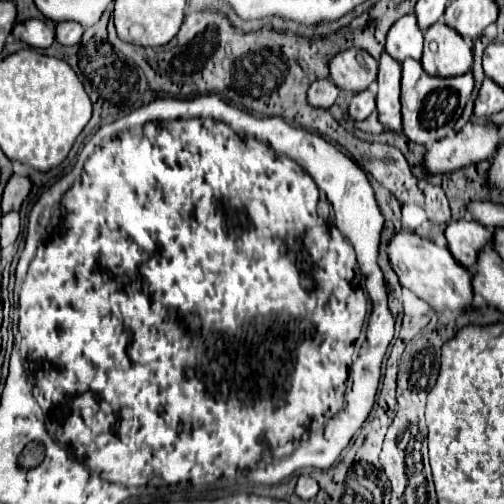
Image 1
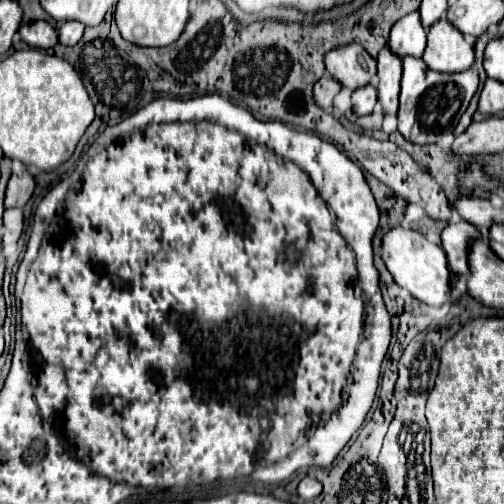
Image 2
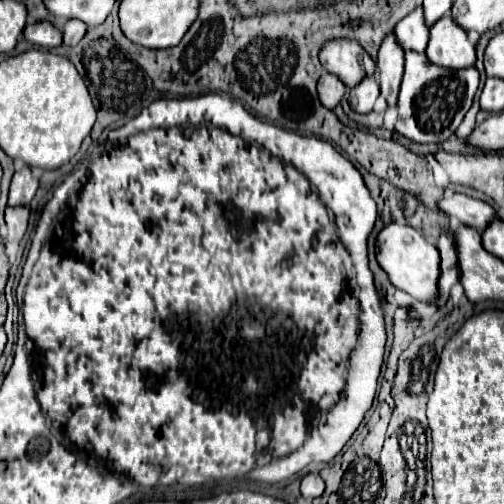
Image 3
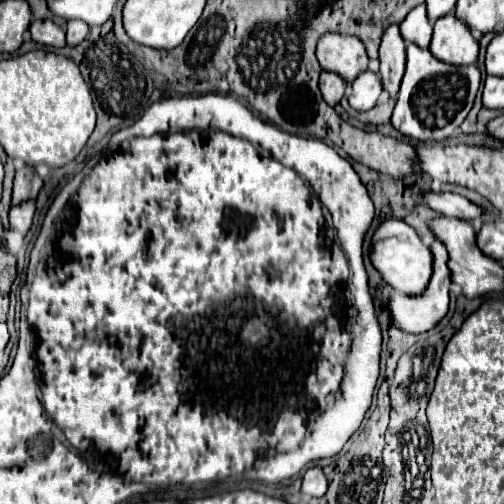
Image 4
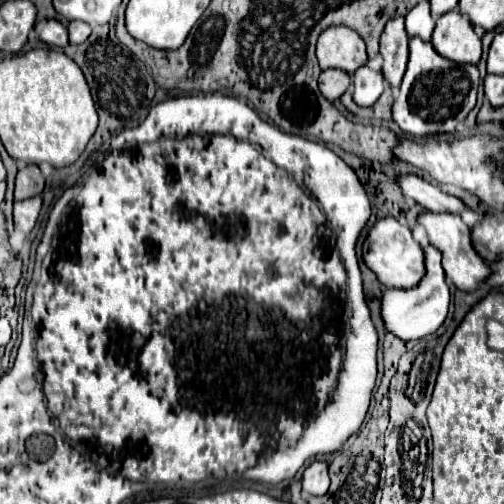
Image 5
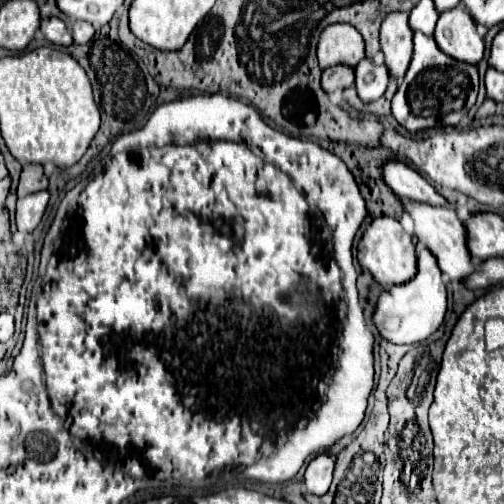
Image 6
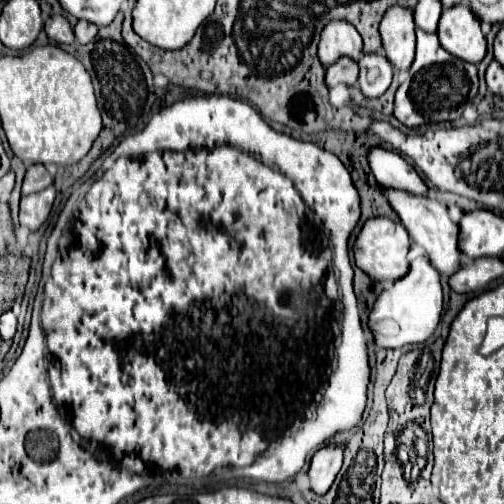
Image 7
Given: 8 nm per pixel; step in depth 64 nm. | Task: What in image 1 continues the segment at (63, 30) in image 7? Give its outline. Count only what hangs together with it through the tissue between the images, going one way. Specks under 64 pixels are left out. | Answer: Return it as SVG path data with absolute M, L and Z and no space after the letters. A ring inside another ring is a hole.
M42 20L18 22L12 30L12 36L32 48L48 48L54 42L54 30L50 30Z

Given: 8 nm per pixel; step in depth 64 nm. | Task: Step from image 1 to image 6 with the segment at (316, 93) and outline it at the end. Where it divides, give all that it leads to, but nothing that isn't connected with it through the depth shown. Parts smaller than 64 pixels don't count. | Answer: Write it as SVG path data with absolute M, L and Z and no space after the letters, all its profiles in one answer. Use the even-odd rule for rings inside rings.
M332 66L332 68L322 72L320 84L322 84L326 94L332 94L338 88L346 90L354 84L354 70L348 68L348 66Z

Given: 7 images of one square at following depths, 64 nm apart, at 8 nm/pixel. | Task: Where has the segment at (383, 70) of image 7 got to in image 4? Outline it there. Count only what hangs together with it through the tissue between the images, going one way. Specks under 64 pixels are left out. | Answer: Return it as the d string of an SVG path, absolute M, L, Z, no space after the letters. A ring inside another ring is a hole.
M366 70L352 82L352 94L348 96L348 102L354 110L366 112L376 106L380 92L382 92L382 82L376 78L374 72Z

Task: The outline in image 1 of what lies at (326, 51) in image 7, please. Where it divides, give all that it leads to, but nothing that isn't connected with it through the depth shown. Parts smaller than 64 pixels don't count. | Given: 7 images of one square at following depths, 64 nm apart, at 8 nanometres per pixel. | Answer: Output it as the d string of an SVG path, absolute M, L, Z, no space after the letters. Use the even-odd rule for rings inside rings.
M350 48L336 54L330 62L330 78L340 90L358 94L366 90L378 74L378 62L360 48Z

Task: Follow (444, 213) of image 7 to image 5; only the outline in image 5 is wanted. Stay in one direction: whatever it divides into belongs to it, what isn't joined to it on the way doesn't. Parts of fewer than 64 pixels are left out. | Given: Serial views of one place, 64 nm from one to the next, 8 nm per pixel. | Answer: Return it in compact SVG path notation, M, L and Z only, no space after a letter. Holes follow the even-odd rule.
M426 212L418 218L418 222L426 228L426 234L430 242L442 252L442 266L446 272L446 278L462 292L472 292L478 290L490 276L492 276L492 266L482 260L482 256L472 248L472 230L462 222L460 216L456 214L434 214Z

